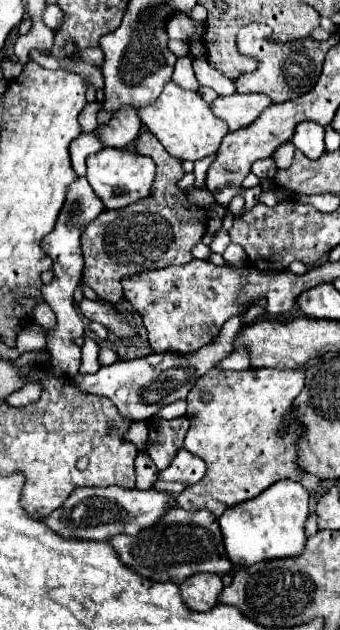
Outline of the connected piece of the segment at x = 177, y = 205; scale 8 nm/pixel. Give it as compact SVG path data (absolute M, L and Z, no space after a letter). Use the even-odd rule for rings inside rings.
M141 133L141 137L137 139L137 153L151 157L157 165L153 179L153 195L149 195L149 199L131 203L121 211L103 211L85 227L81 237L85 259L83 283L89 285L99 295L99 299L109 303L123 301L121 279L125 275L189 263L193 259L191 249L205 235L209 221L205 209L187 203L185 191L177 187L177 179L181 179L183 175L181 161L171 157L153 133ZM109 243L113 243L113 249L109 247Z

